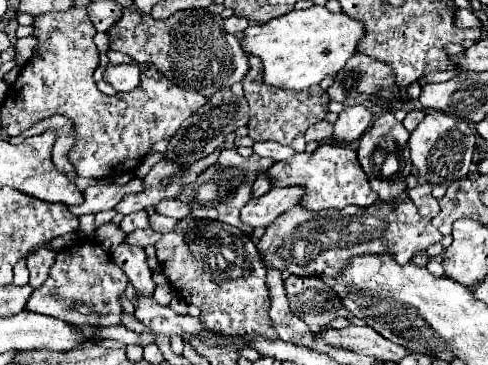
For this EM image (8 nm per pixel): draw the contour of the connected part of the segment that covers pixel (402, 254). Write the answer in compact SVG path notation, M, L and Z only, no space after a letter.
M403 192L399 198L377 202L371 208L345 206L343 210L313 212L295 206L295 210L281 214L271 226L267 226L265 236L257 242L257 250L269 268L287 270L295 276L313 276L323 274L325 266L341 268L351 256L381 254L385 250L389 250L399 264L405 264L417 252L427 250L427 246L437 242L441 242L441 234L431 224L431 218L417 214L409 194Z

